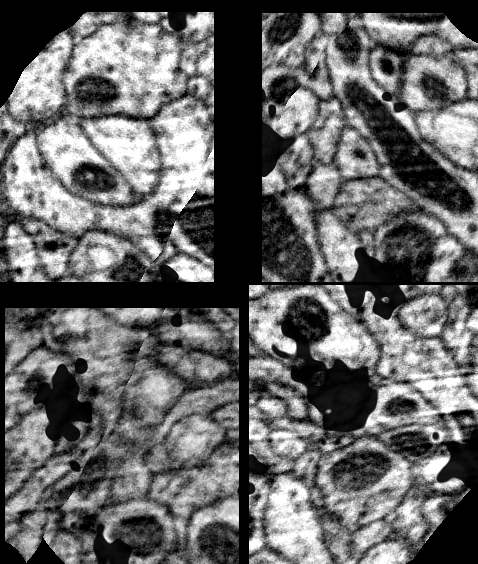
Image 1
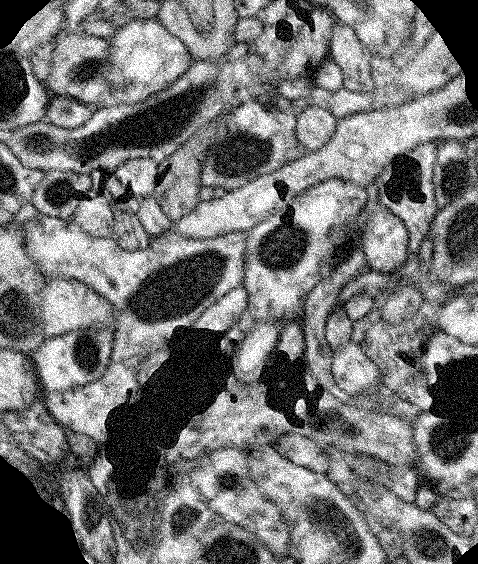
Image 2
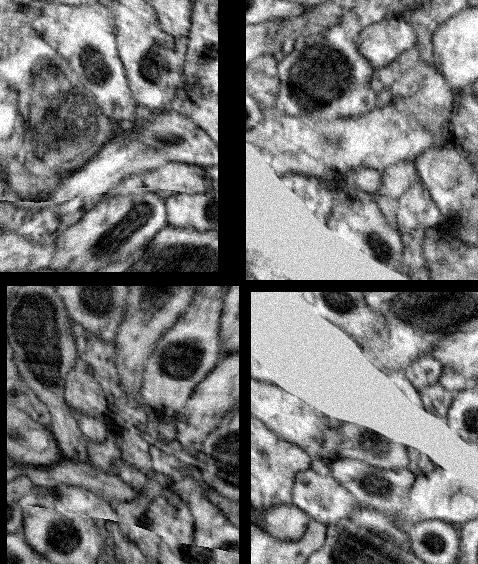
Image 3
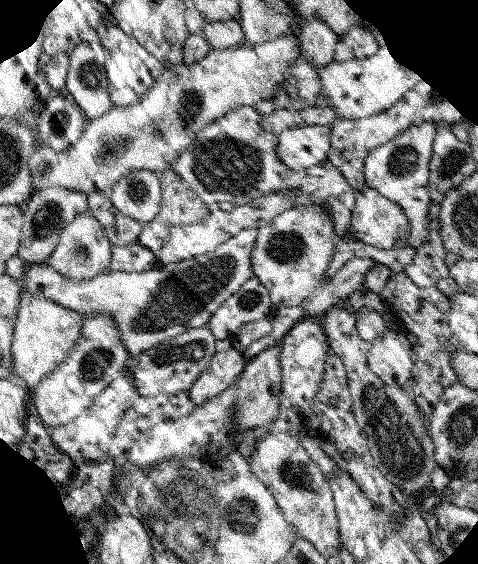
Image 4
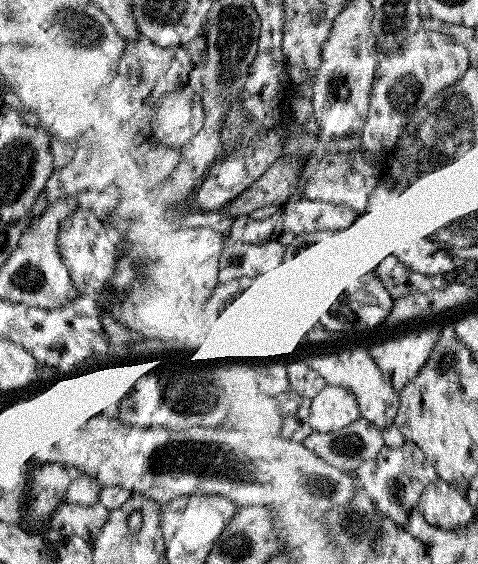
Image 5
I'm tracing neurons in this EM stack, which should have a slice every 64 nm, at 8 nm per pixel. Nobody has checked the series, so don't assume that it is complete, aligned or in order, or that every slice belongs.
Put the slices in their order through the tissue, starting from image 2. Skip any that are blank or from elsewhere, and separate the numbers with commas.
2, 1, 5, 4, 3

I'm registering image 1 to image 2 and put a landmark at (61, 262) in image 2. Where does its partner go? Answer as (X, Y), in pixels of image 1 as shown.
(167, 137)

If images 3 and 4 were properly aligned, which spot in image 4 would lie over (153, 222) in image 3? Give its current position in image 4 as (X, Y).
(199, 335)

